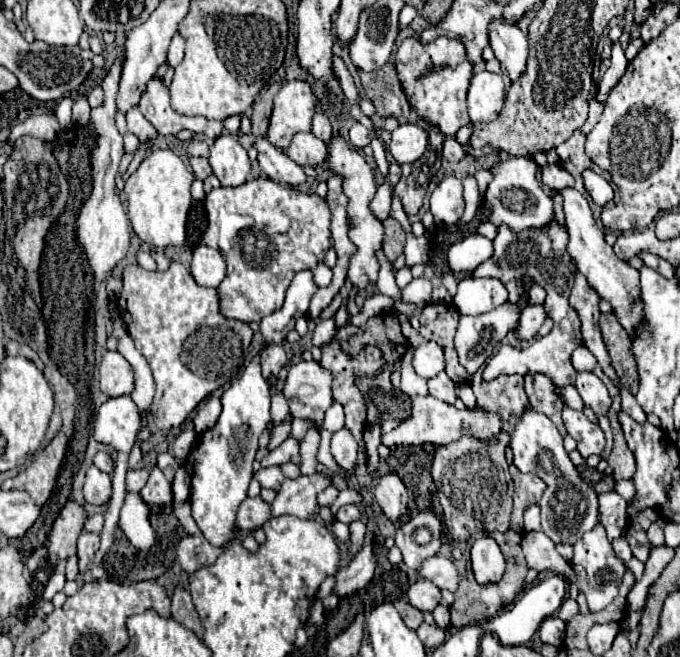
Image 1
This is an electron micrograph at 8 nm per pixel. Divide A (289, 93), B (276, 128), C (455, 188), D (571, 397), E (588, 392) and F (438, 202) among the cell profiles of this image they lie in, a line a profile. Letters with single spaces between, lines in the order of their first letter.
A B
C F
D
E

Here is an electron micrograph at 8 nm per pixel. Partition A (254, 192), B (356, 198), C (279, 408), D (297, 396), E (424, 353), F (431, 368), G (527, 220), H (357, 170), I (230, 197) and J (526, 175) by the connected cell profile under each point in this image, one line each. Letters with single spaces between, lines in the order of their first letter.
A I
B H
C
D
E F
G J

